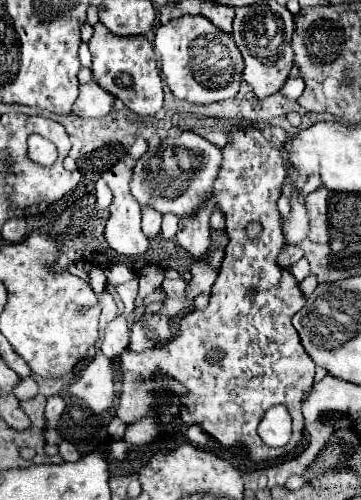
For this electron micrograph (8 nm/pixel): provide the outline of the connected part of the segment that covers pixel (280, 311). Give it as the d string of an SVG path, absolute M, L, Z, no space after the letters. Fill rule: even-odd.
M232 127L228 143L222 147L222 165L214 181L212 197L195 214L200 217L180 220L176 234L178 243L200 259L211 247L209 219L212 209L220 209L226 215L230 243L212 287L210 305L186 313L178 335L166 345L142 353L132 349L122 353L122 393L116 417L126 425L144 417L156 417L160 433L168 431L168 435L174 433L174 429L168 429L168 423L174 423L176 429L200 425L202 431L214 437L220 445L240 449L242 455L254 463L282 457L302 439L304 419L300 407L312 391L316 365L302 349L300 337L296 337L298 333L292 327L292 317L304 307L306 297L298 289L292 273L280 269L276 263L276 257L284 247L282 217L276 209L284 179L286 167L282 151L258 129ZM254 221L262 225L262 231L260 235L250 237L246 227ZM160 373L184 385L188 393L180 395L156 385L154 379ZM272 405L284 405L292 415L292 439L280 449L264 445L256 433L262 415Z

